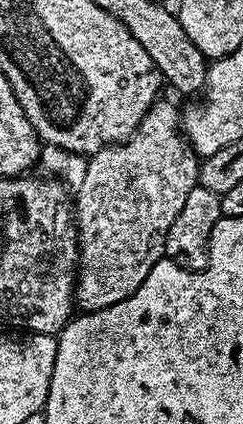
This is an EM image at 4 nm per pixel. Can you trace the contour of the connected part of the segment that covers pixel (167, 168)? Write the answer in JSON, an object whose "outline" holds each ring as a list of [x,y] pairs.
{"outline":[[[165,98],[154,101],[140,126],[120,144],[93,153],[87,159],[84,184],[76,190],[72,207],[78,225],[78,274],[74,286],[75,305],[83,313],[99,312],[116,302],[124,302],[148,278],[152,266],[166,256],[166,235],[176,222],[188,194],[199,187],[199,157],[195,156],[180,131],[180,108]]]}

